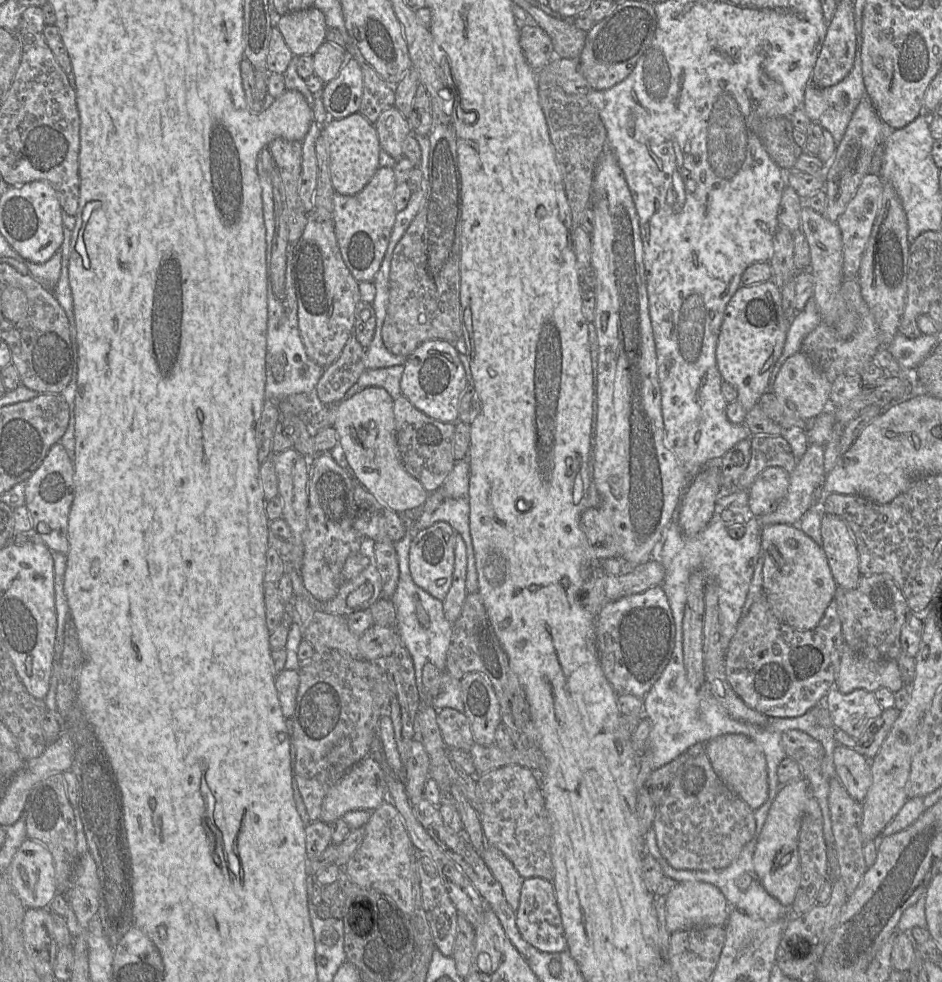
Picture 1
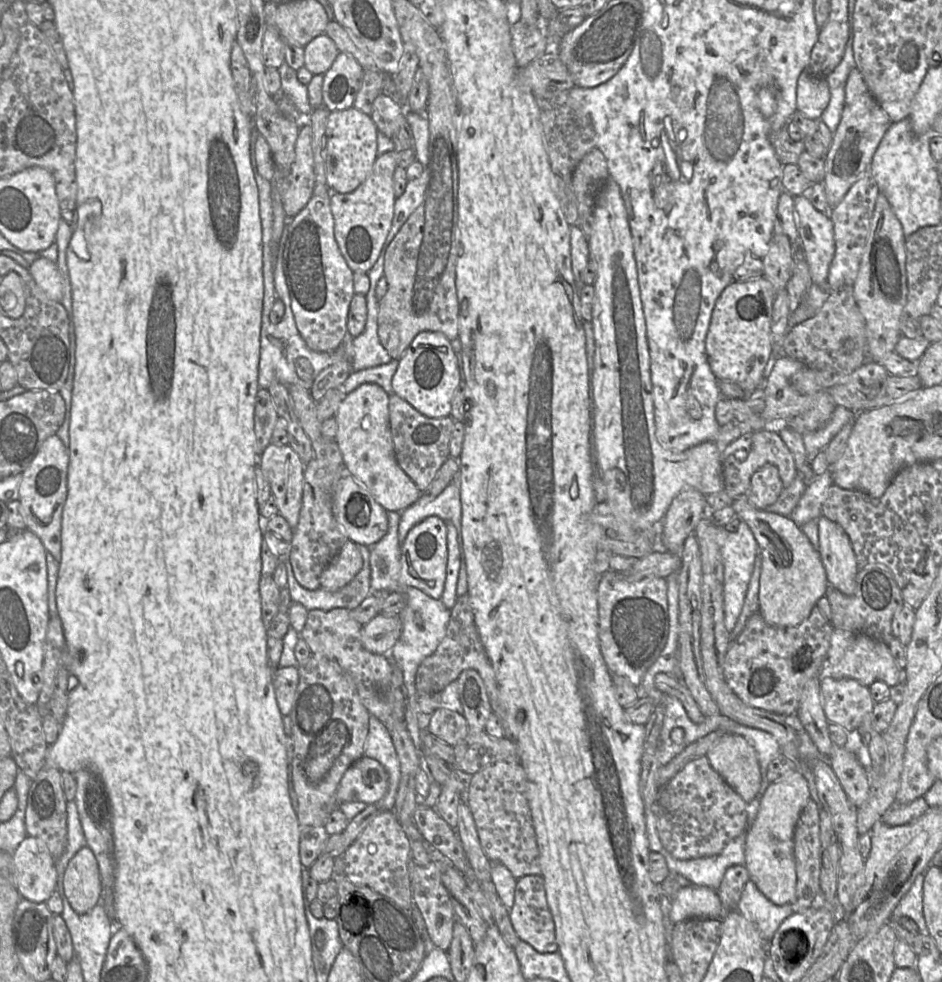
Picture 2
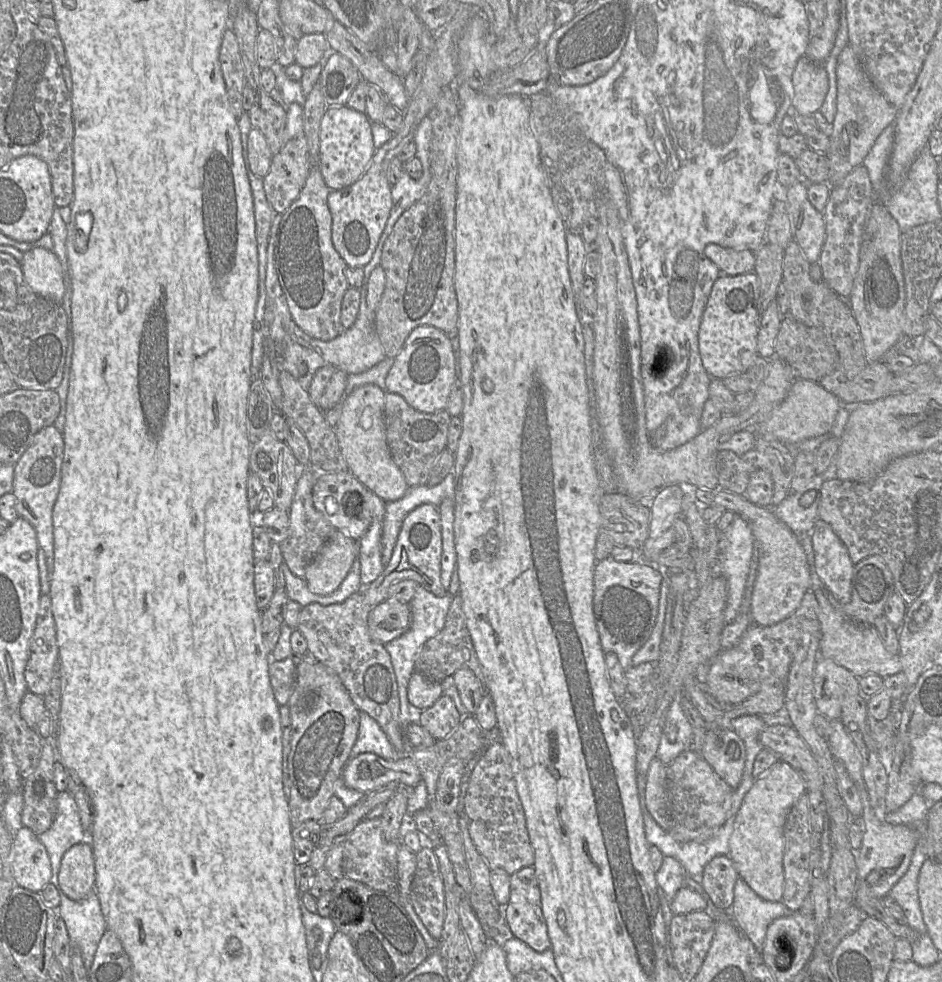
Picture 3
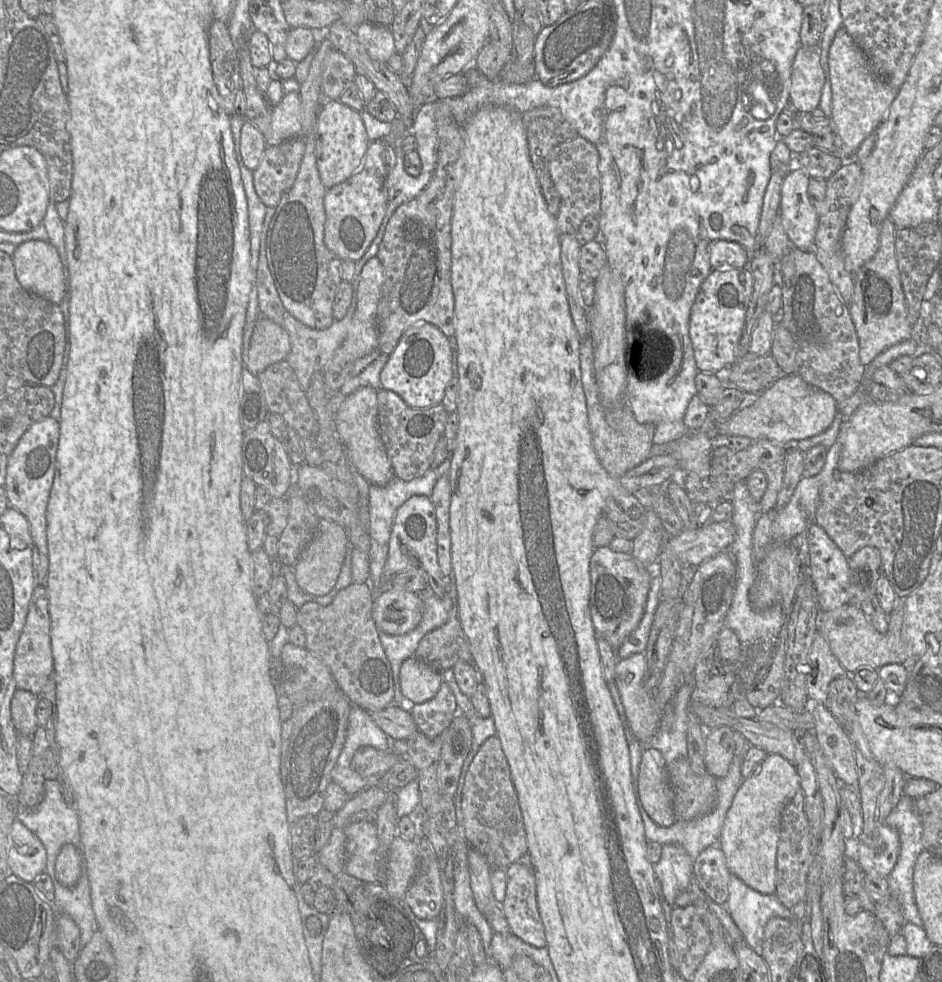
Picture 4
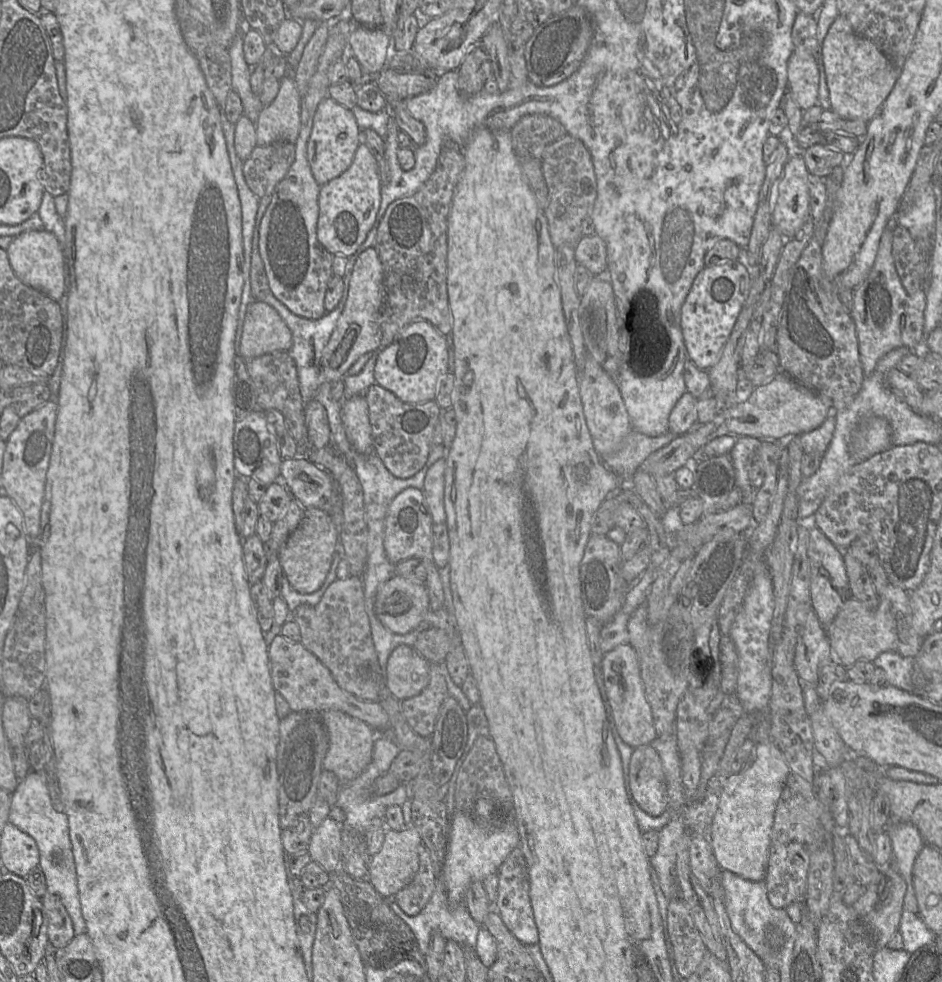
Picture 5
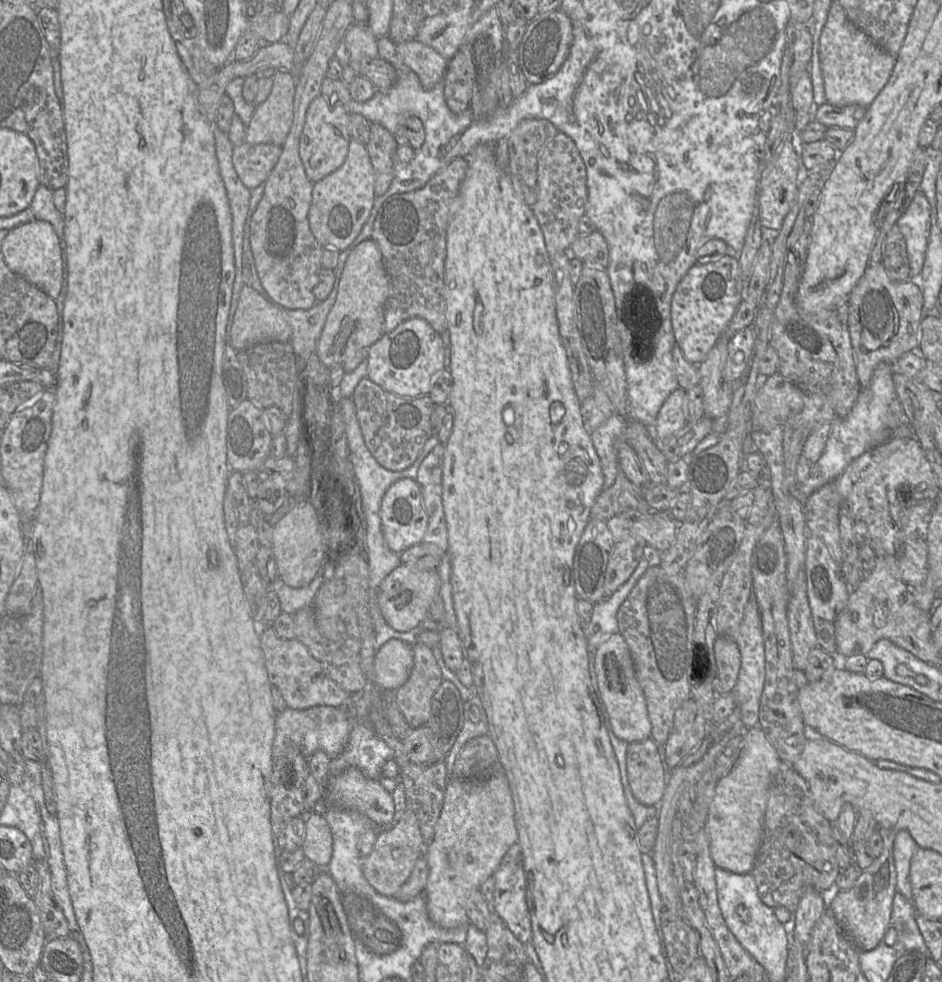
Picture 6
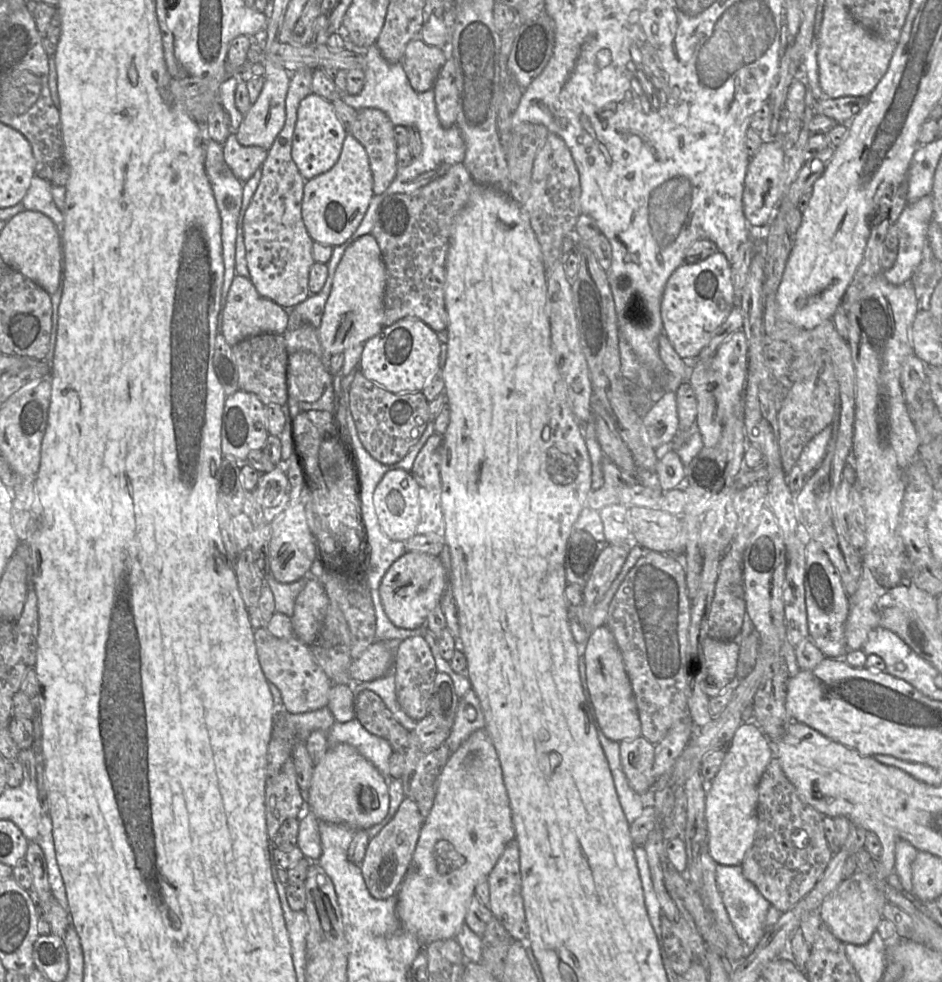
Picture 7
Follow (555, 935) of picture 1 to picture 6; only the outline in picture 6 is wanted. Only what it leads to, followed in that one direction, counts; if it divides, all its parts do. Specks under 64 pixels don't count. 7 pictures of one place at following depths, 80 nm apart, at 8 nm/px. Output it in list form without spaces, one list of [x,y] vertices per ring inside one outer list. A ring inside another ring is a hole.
[[[513,844],[493,874],[493,910],[523,944],[532,941],[531,915],[526,901],[527,879],[520,844]]]

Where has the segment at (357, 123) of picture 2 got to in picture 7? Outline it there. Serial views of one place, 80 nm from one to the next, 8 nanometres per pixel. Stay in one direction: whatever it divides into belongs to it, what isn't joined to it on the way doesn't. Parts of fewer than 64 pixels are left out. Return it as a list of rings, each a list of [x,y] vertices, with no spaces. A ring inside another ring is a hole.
[[[313,93],[305,97],[297,111],[291,152],[301,175],[309,180],[330,170],[339,160],[347,134],[332,101]]]

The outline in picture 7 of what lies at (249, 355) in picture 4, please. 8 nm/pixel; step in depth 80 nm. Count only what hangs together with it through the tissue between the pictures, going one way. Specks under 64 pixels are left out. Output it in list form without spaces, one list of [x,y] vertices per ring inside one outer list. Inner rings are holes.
[[[235,275],[223,304],[220,332],[230,346],[263,333],[283,335],[289,315],[285,308],[262,296],[249,278]]]

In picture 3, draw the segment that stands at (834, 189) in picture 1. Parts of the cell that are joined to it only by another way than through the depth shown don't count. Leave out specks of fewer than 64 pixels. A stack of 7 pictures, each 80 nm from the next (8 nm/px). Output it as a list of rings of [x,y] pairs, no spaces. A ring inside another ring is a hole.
[[[850,45],[843,48],[837,58],[837,110],[829,136],[827,151],[829,175],[827,184],[838,186],[857,166],[863,164],[873,144],[883,130],[893,124],[897,109],[874,86]]]

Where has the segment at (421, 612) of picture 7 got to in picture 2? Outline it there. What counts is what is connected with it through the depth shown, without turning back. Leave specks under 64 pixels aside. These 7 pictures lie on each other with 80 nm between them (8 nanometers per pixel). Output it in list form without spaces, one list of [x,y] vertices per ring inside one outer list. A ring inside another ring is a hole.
[[[379,613],[361,630],[364,648],[374,654],[388,655],[402,632],[400,616]]]

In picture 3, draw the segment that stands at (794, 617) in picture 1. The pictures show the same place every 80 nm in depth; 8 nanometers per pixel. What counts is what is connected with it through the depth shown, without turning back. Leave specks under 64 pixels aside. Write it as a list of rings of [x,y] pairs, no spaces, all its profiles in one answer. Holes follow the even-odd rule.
[[[718,488],[713,491],[712,506],[740,515],[750,526],[760,546],[760,565],[751,597],[751,617],[761,626],[775,625],[791,616],[806,592],[814,586],[814,573],[798,537],[781,522],[771,508],[763,508],[746,496]]]

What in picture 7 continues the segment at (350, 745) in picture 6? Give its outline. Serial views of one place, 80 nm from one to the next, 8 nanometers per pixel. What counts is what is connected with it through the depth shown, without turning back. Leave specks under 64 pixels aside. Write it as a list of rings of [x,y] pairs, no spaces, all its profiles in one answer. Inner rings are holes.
[[[357,719],[335,722],[324,733],[329,747],[339,743],[349,744],[370,761],[386,781],[393,779],[389,776],[391,745],[386,739],[368,732]]]

